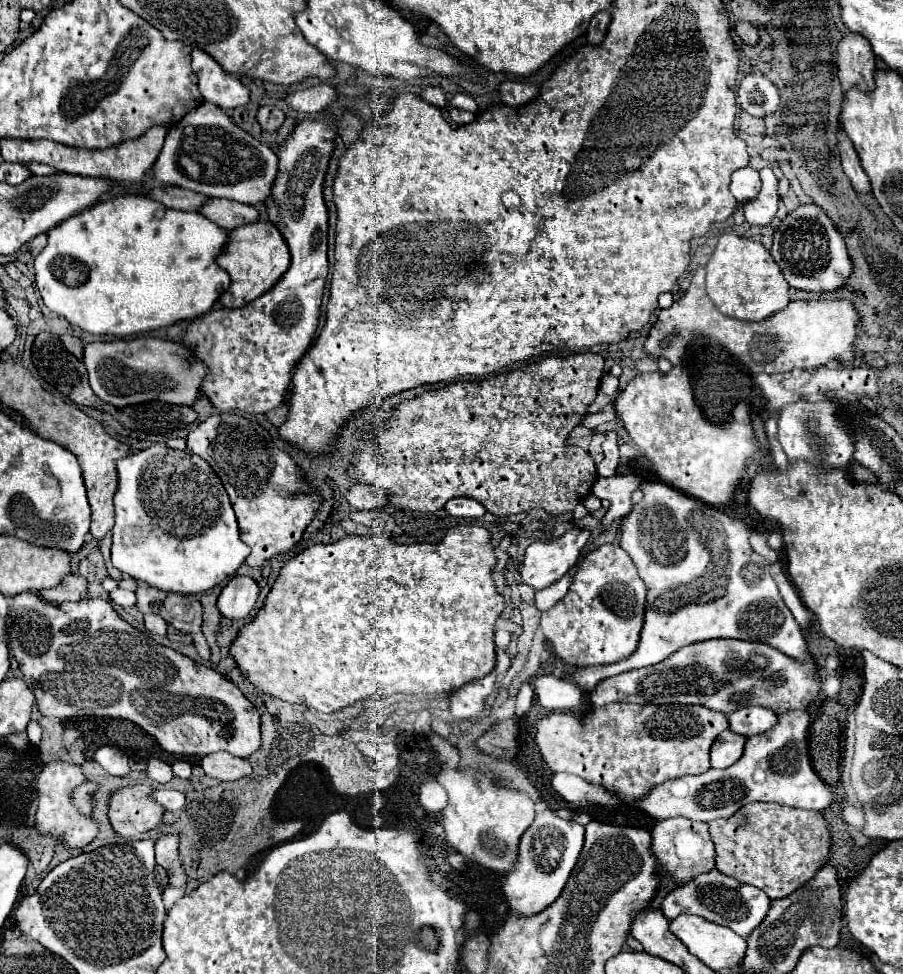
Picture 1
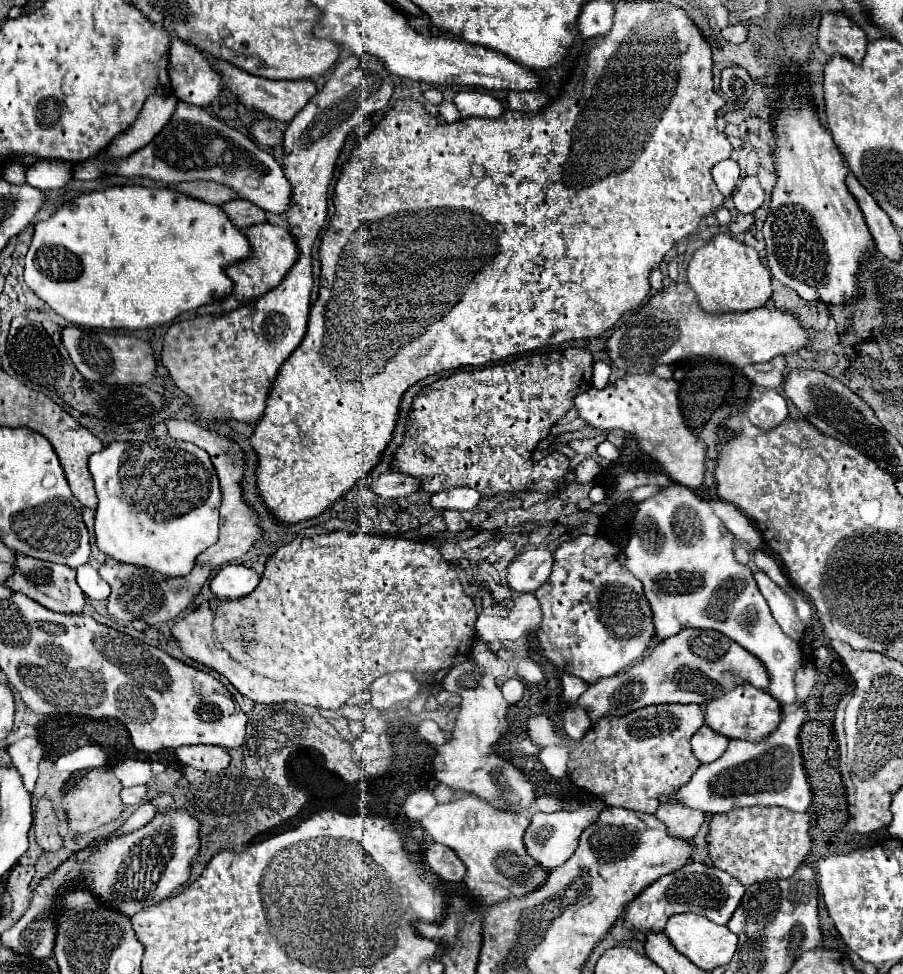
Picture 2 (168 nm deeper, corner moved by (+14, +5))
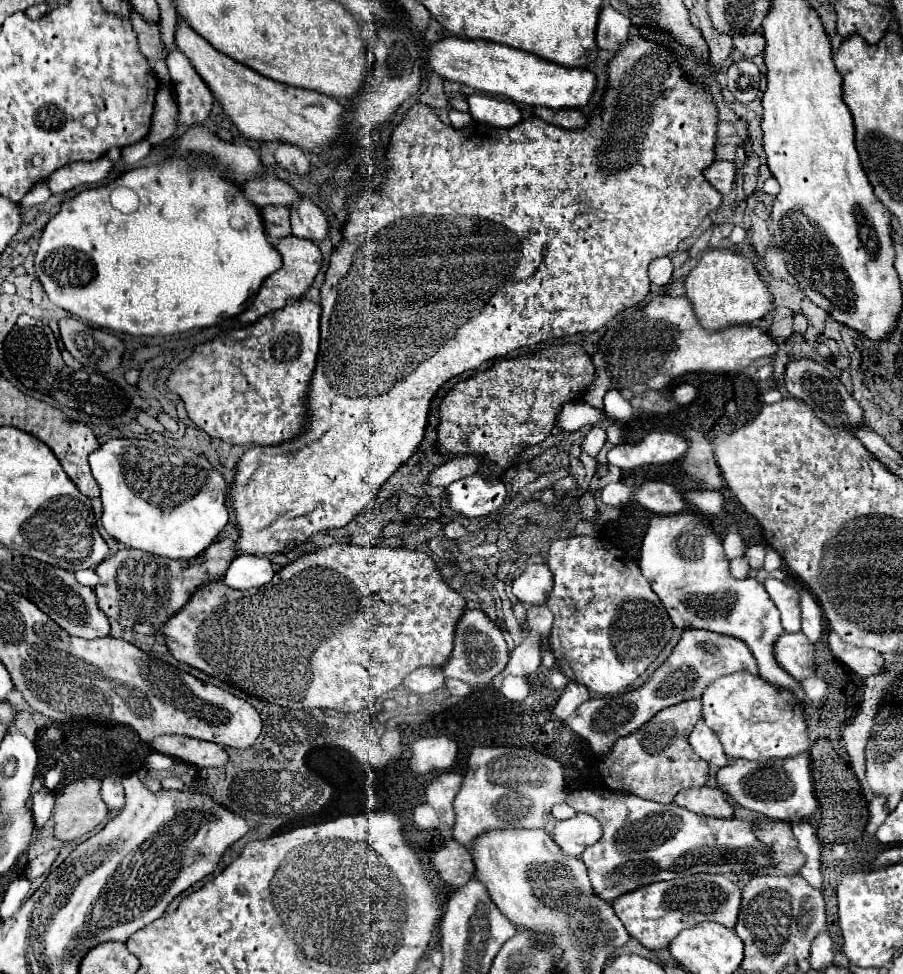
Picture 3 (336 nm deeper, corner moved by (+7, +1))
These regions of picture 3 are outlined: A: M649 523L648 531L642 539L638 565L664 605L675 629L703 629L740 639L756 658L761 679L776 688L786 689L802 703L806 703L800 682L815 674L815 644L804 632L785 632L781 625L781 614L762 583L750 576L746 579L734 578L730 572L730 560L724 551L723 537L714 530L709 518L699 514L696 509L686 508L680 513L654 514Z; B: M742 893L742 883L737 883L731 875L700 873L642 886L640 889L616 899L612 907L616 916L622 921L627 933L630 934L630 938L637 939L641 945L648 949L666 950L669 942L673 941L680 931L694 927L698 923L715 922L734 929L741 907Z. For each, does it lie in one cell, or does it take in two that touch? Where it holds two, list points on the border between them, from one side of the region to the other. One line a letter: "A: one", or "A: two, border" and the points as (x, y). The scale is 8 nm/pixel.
A: two, border (784, 632), (775, 642), (775, 658), (799, 682)
B: one

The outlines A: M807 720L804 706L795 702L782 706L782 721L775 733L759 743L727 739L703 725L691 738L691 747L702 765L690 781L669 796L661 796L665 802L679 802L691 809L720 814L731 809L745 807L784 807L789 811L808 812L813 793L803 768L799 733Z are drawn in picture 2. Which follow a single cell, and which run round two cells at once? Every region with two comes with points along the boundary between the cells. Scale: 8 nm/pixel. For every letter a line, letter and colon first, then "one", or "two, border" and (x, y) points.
A: two, border (730, 740), (717, 758), (702, 764)

